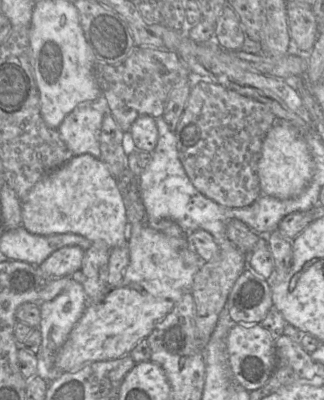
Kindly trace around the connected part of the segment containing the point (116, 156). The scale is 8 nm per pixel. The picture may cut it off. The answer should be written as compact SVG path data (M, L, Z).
M110 113L103 118L99 134L101 159L113 176L122 174L128 169L128 156L123 149L124 132Z

